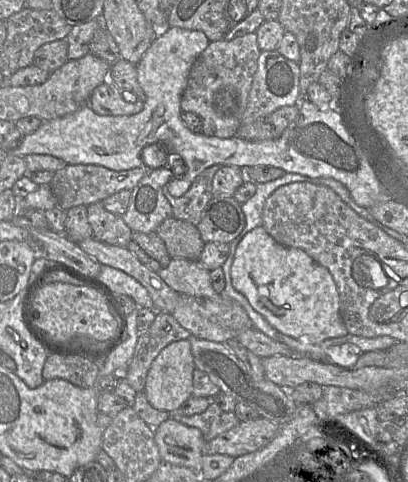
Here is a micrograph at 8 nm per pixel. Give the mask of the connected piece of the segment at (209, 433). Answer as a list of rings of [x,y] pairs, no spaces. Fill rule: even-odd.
[[[214,401],[200,414],[192,416],[170,414],[170,418],[187,426],[198,428],[201,430],[206,442],[211,441],[240,423],[234,412],[223,411]]]

